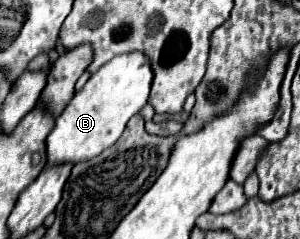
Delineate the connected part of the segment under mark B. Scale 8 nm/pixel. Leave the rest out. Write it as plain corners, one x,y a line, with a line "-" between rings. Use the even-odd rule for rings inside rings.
140,51
116,55
114,59
104,63
96,73
92,73
86,85
74,93
72,101
56,117
56,127
46,139
46,165
86,161
112,147
120,139
128,119
140,113
140,109
148,103
152,77
154,73
150,67
150,59

